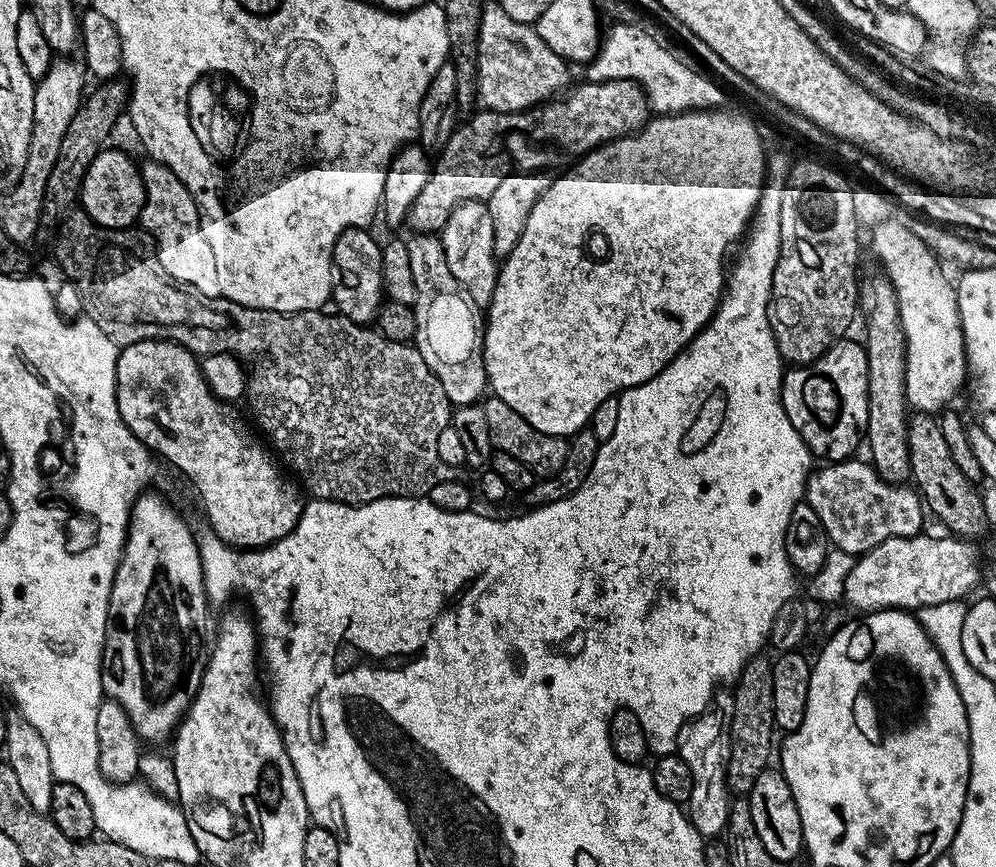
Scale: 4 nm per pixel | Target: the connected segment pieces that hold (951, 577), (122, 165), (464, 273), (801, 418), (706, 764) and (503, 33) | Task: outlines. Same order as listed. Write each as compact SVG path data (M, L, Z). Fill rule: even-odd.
M927 534L890 538L855 561L845 578L842 596L863 610L915 610L925 604L963 601L980 576L976 552L968 544L967 539L952 534L944 534L941 540Z
M105 147L94 162L90 162L79 203L95 224L101 224L103 228L127 228L139 221L140 211L144 208L144 183L138 164L126 153L112 147Z
M471 200L462 202L446 218L446 226L438 233L442 246L446 250L446 266L450 266L450 274L462 282L462 286L478 302L478 306L484 310L492 300L494 286L496 285L496 273L498 260L494 250L494 222L490 218L490 210L483 200Z
M852 339L837 340L814 362L789 367L780 381L780 401L790 418L790 426L798 430L813 457L821 456L824 462L849 459L859 444L861 447L862 433L868 427L868 359L863 343Z
M720 690L712 697L706 711L685 724L678 734L678 754L690 766L694 774L694 790L686 805L686 815L701 838L716 838L728 827L728 759L732 749L732 715L734 698L732 692Z
M485 7L480 15L480 29L476 39L476 91L485 109L494 112L524 112L553 99L569 87L569 61L563 60L542 38L535 27L514 22L506 10Z

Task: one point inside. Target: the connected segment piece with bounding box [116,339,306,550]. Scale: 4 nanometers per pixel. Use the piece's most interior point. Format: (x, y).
(161, 392)

